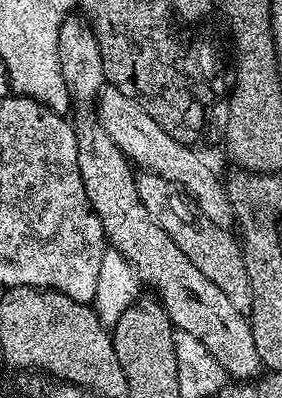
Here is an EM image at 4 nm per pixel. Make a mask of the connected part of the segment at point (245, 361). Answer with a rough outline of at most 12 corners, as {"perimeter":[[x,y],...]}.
{"perimeter":[[86,18],[60,29],[77,165],[114,250],[232,380],[261,364],[248,316],[137,193],[92,104],[107,74]]}

